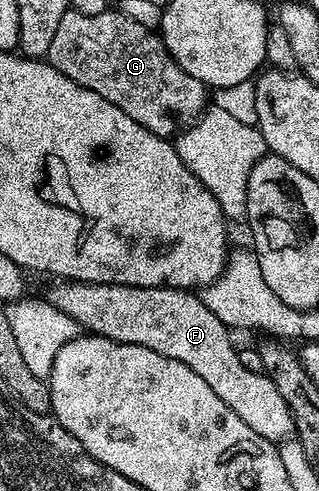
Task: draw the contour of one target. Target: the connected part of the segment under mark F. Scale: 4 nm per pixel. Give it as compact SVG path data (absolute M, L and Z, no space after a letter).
M56 280L51 283L53 286L46 293L46 300L50 304L54 304L54 308L58 308L58 312L66 312L66 316L70 316L70 320L74 320L85 331L98 334L101 338L109 338L110 340L118 340L126 344L138 344L150 348L154 352L158 352L162 356L166 356L170 360L178 360L182 364L186 364L190 368L190 372L198 372L198 376L202 376L202 380L206 380L206 384L210 384L210 388L214 388L214 392L218 396L218 400L222 400L229 408L238 416L242 416L249 428L254 428L254 432L258 432L258 436L262 436L266 440L274 443L281 443L291 439L294 434L292 424L292 413L286 404L286 400L282 400L278 388L274 388L274 384L269 380L265 373L250 372L246 368L242 368L242 360L240 359L240 350L238 346L232 343L229 327L222 324L222 320L218 320L218 316L214 316L214 312L210 312L210 308L206 308L203 297L199 293L192 290L175 290L174 288L166 288L165 286L155 286L154 288L138 288L137 286L119 286L118 284L94 284L93 282L69 282L67 280Z

